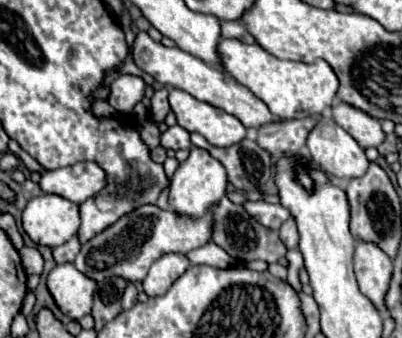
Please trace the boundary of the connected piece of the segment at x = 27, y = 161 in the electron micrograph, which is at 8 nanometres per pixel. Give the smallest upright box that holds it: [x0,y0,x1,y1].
[18,151,46,175]

